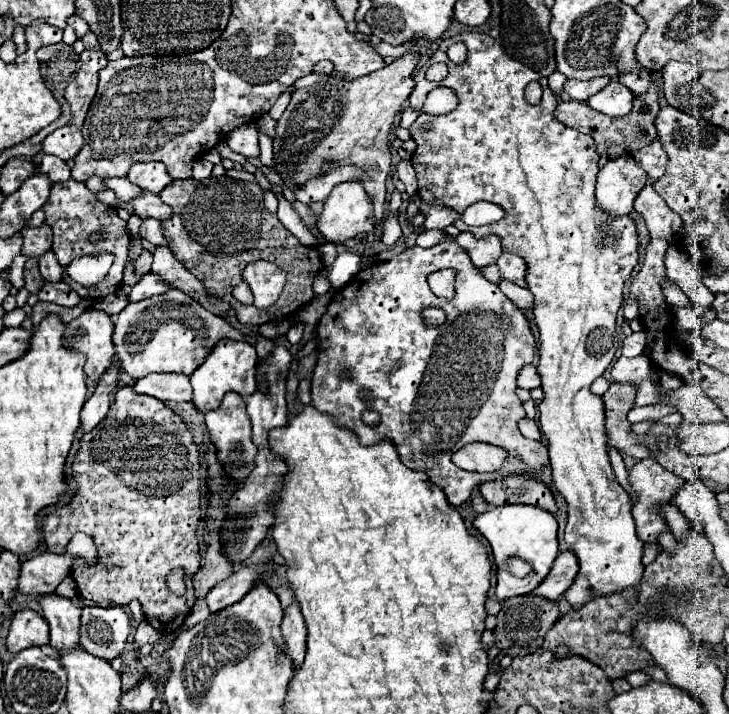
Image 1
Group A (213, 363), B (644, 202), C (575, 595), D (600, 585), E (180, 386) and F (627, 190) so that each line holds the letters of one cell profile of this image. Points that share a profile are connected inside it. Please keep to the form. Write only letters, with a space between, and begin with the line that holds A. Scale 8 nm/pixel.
A
B
C D
E
F

